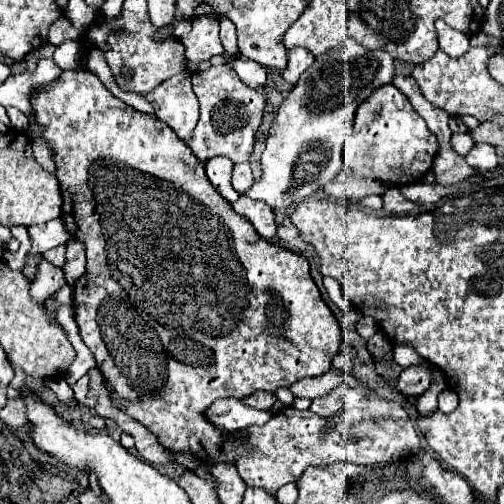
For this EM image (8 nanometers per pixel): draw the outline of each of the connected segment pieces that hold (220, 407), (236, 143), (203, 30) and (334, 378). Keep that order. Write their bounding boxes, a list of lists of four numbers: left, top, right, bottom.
[[203,398,271,432],[185,66,265,164],[181,16,223,74],[289,368,345,400]]

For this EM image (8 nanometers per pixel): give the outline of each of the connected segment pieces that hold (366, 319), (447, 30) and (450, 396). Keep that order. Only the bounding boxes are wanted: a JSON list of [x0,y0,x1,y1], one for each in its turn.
[[357,316,377,340],[435,20,469,58],[439,390,457,414]]

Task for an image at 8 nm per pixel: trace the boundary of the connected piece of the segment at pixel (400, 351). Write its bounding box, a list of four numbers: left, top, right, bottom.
[393,346,423,368]

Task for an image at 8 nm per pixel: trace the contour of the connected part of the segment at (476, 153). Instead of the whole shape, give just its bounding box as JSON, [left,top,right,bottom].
[467,144,499,172]

